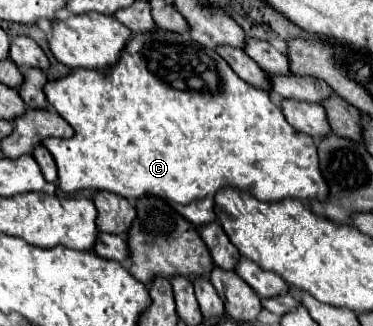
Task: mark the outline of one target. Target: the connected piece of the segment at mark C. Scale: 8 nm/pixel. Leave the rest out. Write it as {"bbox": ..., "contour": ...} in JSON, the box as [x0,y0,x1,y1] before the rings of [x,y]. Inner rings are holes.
{"bbox":[42,27,326,227],"contour":[[[160,27],[134,33],[112,67],[98,71],[72,69],[66,77],[48,81],[44,95],[74,129],[70,139],[42,139],[42,145],[56,161],[60,191],[64,193],[72,195],[82,189],[104,189],[128,201],[136,201],[142,195],[160,195],[196,227],[216,219],[210,189],[222,189],[224,185],[250,189],[260,201],[286,197],[322,199],[322,195],[326,195],[326,181],[316,161],[314,139],[286,123],[268,91],[250,87],[238,79],[214,49],[194,43],[188,35]]]}

